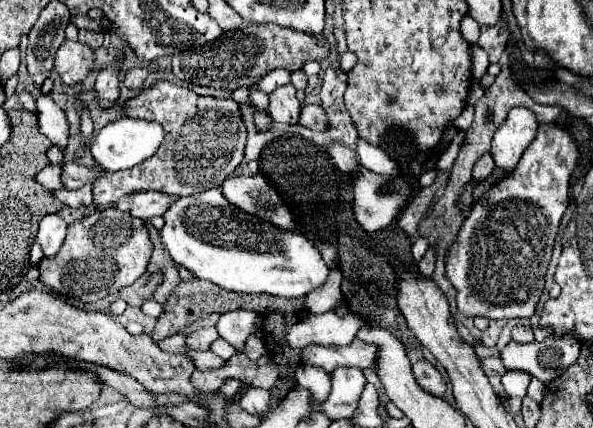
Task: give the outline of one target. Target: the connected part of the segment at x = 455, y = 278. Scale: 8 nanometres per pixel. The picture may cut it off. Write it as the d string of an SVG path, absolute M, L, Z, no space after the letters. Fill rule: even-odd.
M539 124L537 138L523 152L519 166L501 182L497 182L471 208L457 242L447 254L447 276L457 288L457 308L465 316L499 318L529 318L543 292L545 272L549 266L553 242L559 222L569 206L569 180L577 166L577 144L565 128L553 124Z

